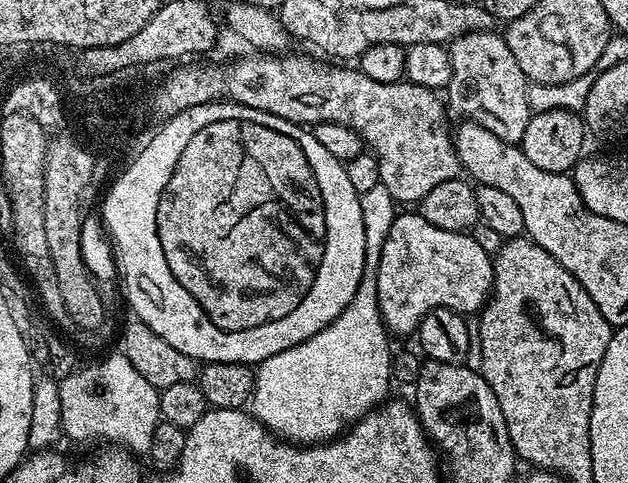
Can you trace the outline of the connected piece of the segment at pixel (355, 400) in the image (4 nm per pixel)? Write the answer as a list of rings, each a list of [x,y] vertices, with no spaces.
[[[380,183],[360,195],[359,208],[365,233],[366,256],[362,280],[358,284],[358,292],[354,292],[354,300],[350,300],[344,311],[333,322],[326,324],[322,332],[314,332],[314,336],[302,340],[302,344],[294,344],[294,348],[286,348],[286,352],[270,356],[254,370],[256,383],[250,399],[252,417],[258,419],[273,434],[293,444],[319,444],[339,438],[389,397],[388,385],[393,385],[394,382],[393,355],[388,354],[390,331],[380,315],[376,269],[381,259],[382,246],[390,234],[390,227],[396,219],[398,208],[390,192]]]

